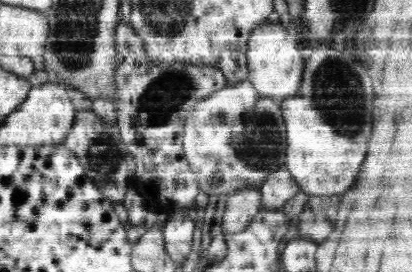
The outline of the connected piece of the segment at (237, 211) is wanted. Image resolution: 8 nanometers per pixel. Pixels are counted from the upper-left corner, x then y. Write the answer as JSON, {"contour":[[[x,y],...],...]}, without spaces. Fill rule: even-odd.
{"contour":[[[246,189],[232,193],[223,214],[222,233],[238,233],[244,231],[253,217],[263,209],[259,190]]]}

